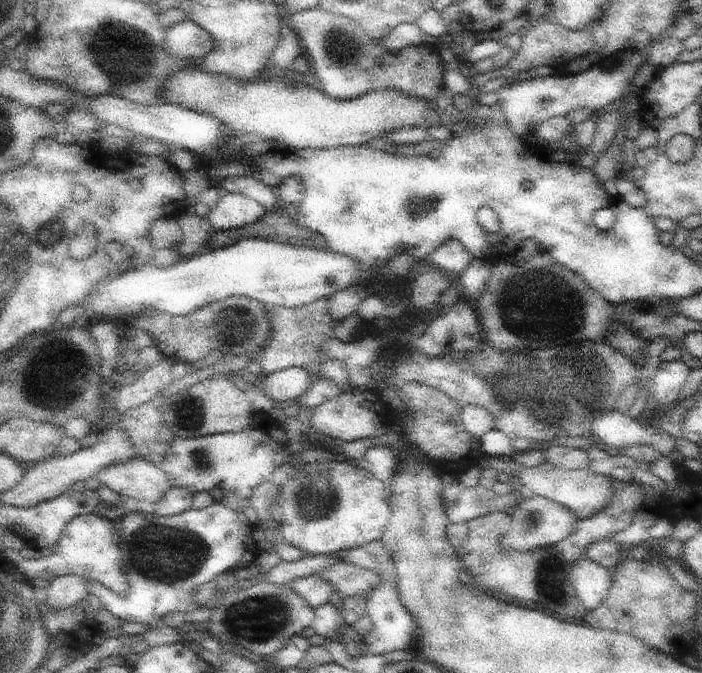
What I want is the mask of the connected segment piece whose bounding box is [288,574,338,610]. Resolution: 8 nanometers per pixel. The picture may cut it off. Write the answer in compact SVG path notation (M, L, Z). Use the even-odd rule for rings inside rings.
M318 574L294 578L288 586L298 592L315 610L331 603L332 594L338 592L334 584L320 578Z

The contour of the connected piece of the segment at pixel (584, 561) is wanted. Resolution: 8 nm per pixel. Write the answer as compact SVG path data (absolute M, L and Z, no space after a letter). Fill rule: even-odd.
M582 556L572 566L571 582L576 595L588 612L606 600L612 588L614 573L600 564Z

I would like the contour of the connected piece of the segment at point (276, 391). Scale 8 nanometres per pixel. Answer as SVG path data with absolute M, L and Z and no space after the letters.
M287 367L267 376L258 389L274 402L298 400L308 393L312 384L310 374L304 368Z

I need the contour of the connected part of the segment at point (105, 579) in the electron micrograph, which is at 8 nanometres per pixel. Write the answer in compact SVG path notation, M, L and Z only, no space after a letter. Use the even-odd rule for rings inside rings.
M96 510L90 512L90 514L76 516L62 532L62 536L57 543L57 552L52 553L47 558L42 557L36 560L21 558L13 564L14 568L28 579L40 578L41 580L48 580L48 582L66 574L80 576L87 581L95 579L108 590L112 590L114 594L126 598L128 590L130 590L130 584L128 584L128 578L126 578L122 562L120 562L119 537L114 536L116 532L112 528L114 528L112 522L102 518Z

